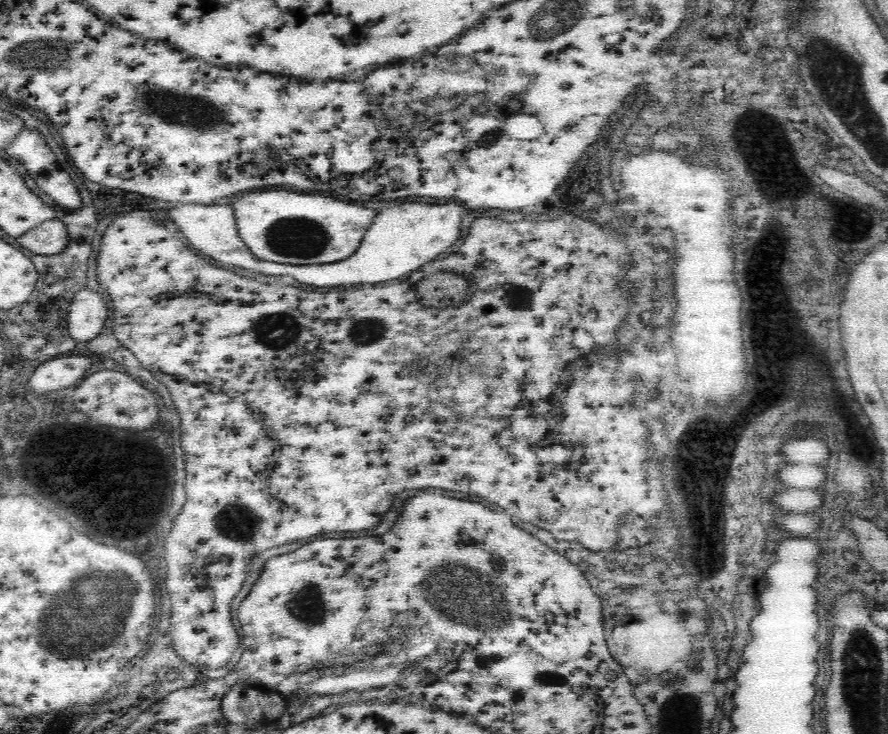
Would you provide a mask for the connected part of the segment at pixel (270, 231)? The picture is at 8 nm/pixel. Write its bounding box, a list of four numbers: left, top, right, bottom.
[230,190,376,264]

